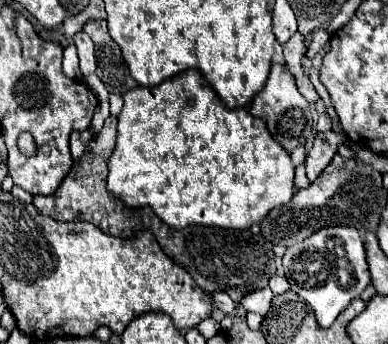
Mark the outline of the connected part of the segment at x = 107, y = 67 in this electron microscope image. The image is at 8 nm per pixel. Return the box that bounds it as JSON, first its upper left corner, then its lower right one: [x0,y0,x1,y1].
[84,20,138,92]

